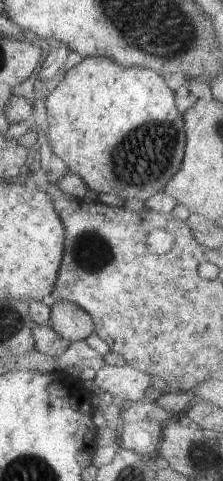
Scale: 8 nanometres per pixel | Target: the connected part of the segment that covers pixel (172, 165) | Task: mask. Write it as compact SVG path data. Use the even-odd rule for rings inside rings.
M97 56L82 58L79 63L65 71L63 75L59 84L44 99L46 109L45 125L47 126L47 137L51 141L52 154L59 157L61 161L64 161L69 171L75 172L81 177L90 194L113 194L119 197L119 199L123 199L123 201L131 199L131 197L143 201L143 199L149 198L149 195L157 193L171 179L171 175L175 175L175 171L179 169L181 157L183 157L183 145L185 145L183 117L173 107L173 92L167 87L162 76L149 68L135 66L122 68L106 57L100 58Z

